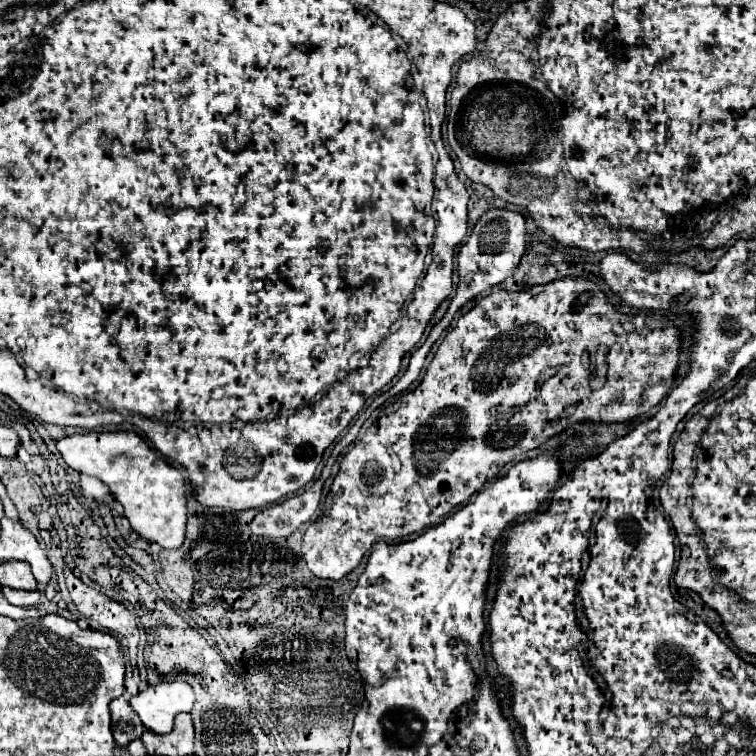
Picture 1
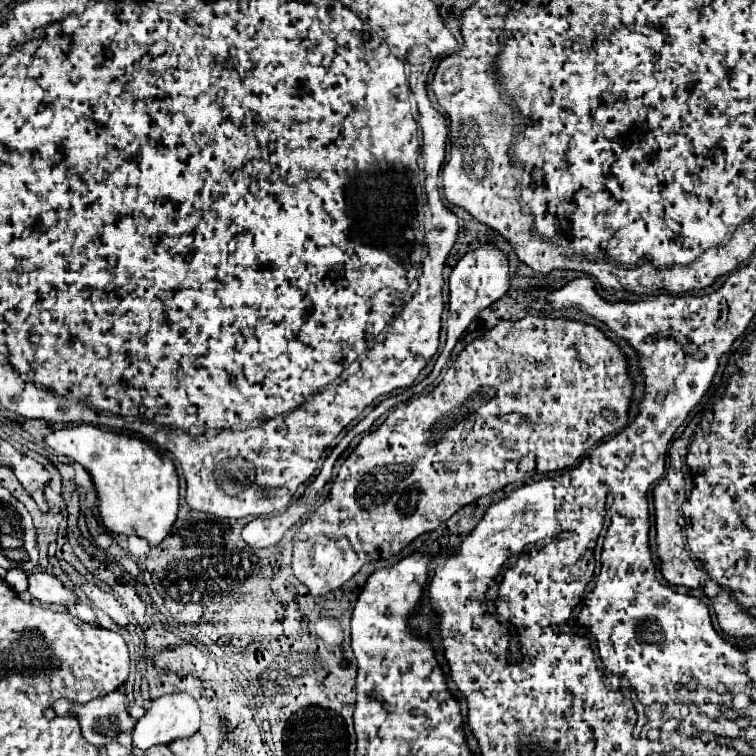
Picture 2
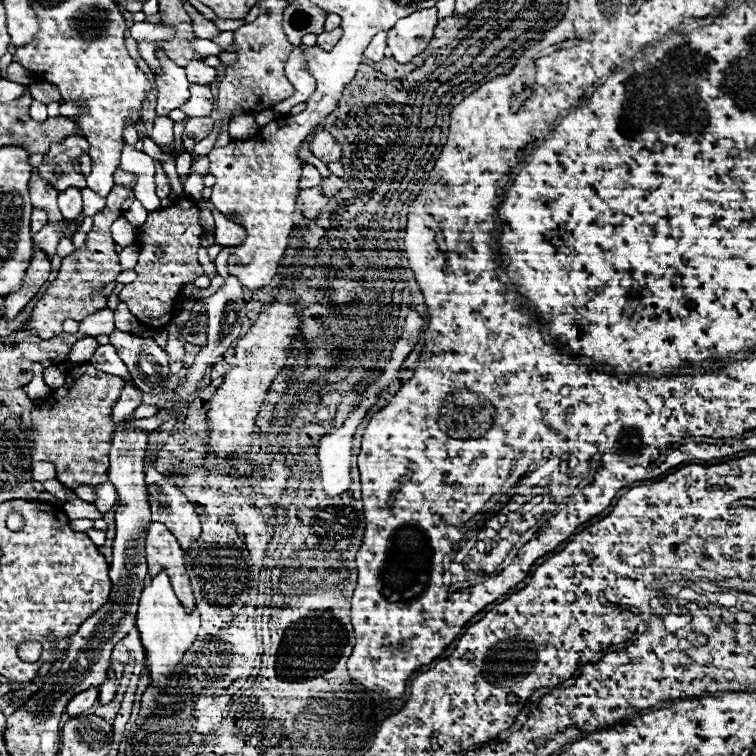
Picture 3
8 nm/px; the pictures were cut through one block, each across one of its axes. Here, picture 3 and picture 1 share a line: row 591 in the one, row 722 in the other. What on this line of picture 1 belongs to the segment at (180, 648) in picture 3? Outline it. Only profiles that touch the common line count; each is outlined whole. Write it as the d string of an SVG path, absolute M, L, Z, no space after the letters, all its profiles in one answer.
M182 680L148 686L130 698L130 706L140 716L142 724L156 734L168 734L172 730L174 716L178 712L190 712L192 704L194 690Z

